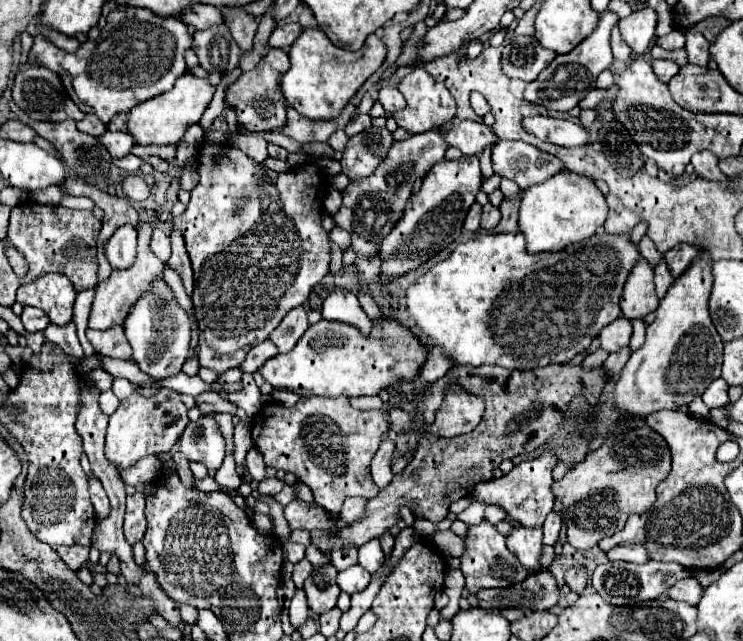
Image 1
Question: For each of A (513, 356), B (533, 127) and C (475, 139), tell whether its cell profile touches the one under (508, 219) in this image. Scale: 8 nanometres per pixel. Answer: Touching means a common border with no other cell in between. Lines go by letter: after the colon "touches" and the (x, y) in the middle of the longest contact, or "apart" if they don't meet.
A: touches (505, 232)
B: apart
C: apart

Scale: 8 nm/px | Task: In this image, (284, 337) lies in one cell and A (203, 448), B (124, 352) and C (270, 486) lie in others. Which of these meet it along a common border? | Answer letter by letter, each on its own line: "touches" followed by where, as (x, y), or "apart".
A: apart
B: apart
C: apart

